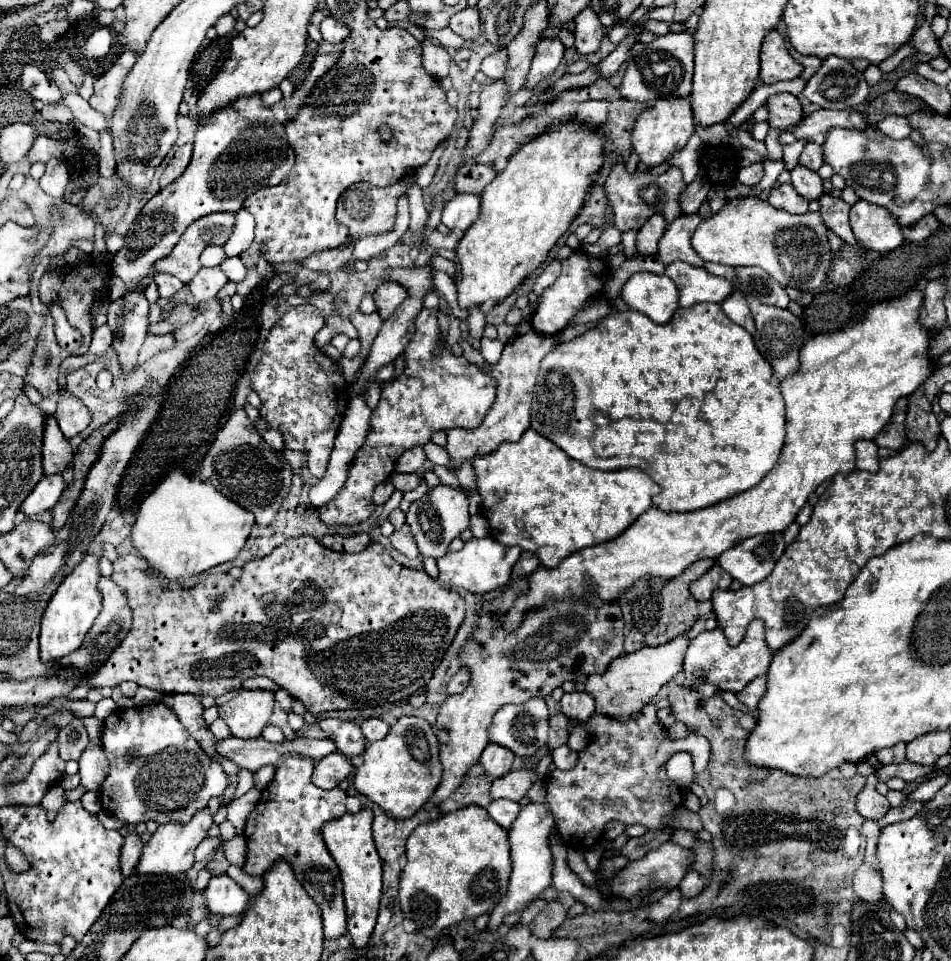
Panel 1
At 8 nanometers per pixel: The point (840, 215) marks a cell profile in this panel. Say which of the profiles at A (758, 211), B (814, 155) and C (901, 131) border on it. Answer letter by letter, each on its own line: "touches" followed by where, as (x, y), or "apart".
A: touches (823, 221)
B: apart
C: apart

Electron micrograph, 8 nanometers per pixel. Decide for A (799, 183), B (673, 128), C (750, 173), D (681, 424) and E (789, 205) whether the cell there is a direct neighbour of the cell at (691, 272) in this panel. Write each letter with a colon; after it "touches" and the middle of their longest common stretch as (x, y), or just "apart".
A: apart
B: apart
C: apart
D: touches (701, 302)
E: apart

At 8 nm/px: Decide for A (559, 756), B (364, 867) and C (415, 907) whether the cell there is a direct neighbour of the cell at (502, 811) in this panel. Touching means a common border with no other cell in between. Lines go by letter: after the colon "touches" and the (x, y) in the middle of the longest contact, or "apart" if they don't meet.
A: apart
B: apart
C: touches (495, 821)

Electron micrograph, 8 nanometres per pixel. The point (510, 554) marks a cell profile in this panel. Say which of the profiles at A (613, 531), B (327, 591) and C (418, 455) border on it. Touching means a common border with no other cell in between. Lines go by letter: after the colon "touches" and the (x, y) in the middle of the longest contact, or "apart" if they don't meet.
A: touches (505, 544)
B: touches (446, 586)
C: apart

